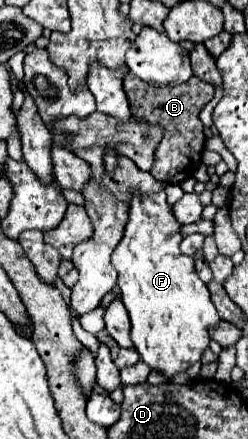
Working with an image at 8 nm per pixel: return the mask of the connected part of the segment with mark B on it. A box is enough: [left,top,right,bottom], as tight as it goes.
[124,73,214,183]

